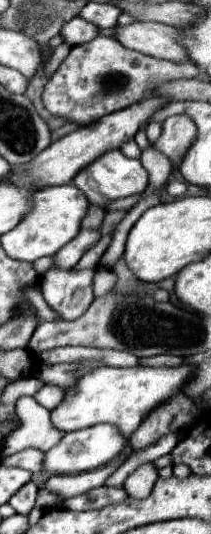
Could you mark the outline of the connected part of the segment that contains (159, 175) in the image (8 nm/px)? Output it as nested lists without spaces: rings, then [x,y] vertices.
[[[149,145],[149,149],[145,149],[141,153],[141,163],[147,169],[149,177],[151,177],[151,185],[155,189],[161,189],[163,183],[167,183],[167,177],[171,173],[171,165],[169,161],[165,161],[165,157],[161,157],[161,153],[153,153],[153,145]]]

